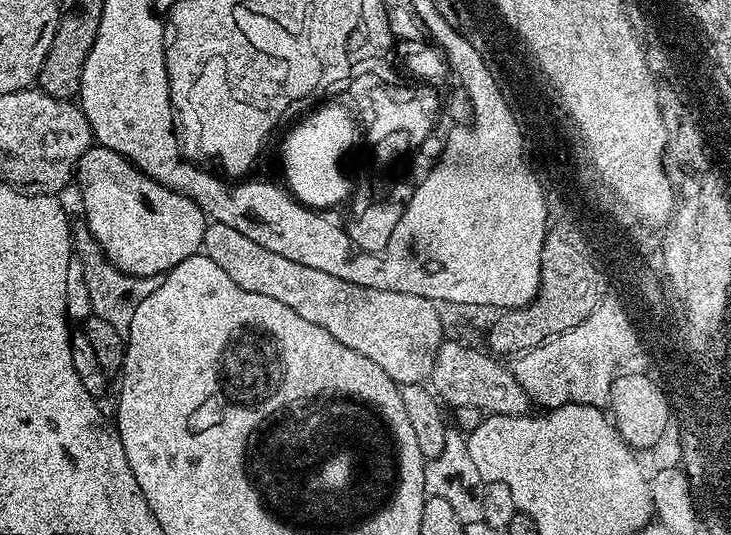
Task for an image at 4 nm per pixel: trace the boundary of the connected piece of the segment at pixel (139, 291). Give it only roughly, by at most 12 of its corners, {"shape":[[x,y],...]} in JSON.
{"shape":[[83,215],[72,250],[91,315],[127,334],[134,310],[158,290],[104,257]]}

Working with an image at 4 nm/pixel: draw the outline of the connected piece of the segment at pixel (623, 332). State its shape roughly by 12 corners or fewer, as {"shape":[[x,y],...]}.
{"shape":[[619,299],[510,367],[533,405],[604,408],[645,346]]}

